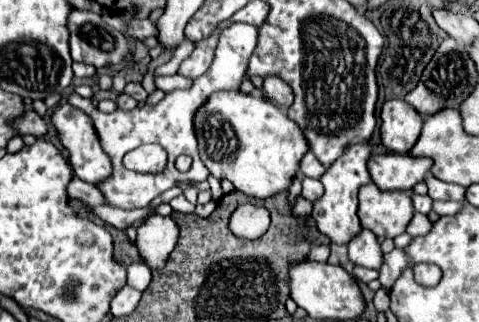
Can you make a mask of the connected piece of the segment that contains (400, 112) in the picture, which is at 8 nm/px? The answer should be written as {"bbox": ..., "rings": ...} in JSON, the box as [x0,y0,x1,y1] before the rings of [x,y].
{"bbox":[381,100,423,154],"rings":[[[387,100],[381,108],[381,140],[395,154],[407,154],[421,134],[423,118],[405,100]]]}

